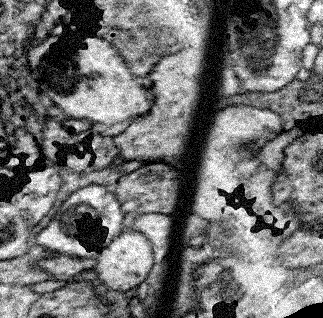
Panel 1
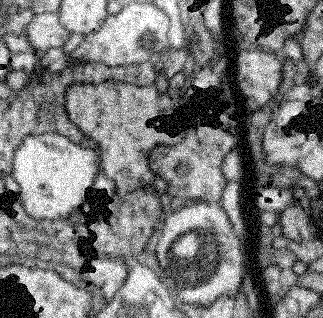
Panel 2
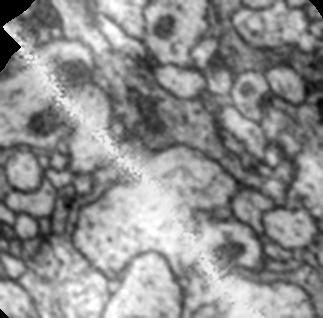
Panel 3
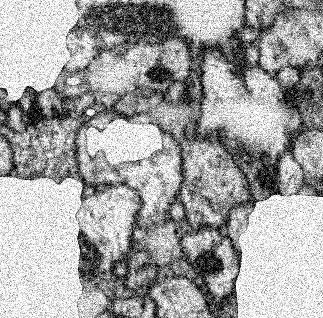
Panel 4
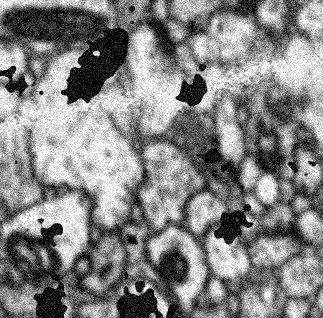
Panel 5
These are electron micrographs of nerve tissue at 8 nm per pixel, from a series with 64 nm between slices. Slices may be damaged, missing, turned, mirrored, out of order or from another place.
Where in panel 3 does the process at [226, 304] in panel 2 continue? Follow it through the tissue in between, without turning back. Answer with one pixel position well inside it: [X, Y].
[271, 250]

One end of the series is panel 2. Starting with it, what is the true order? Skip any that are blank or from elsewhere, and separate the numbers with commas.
2, 1, 5, 4, 3

